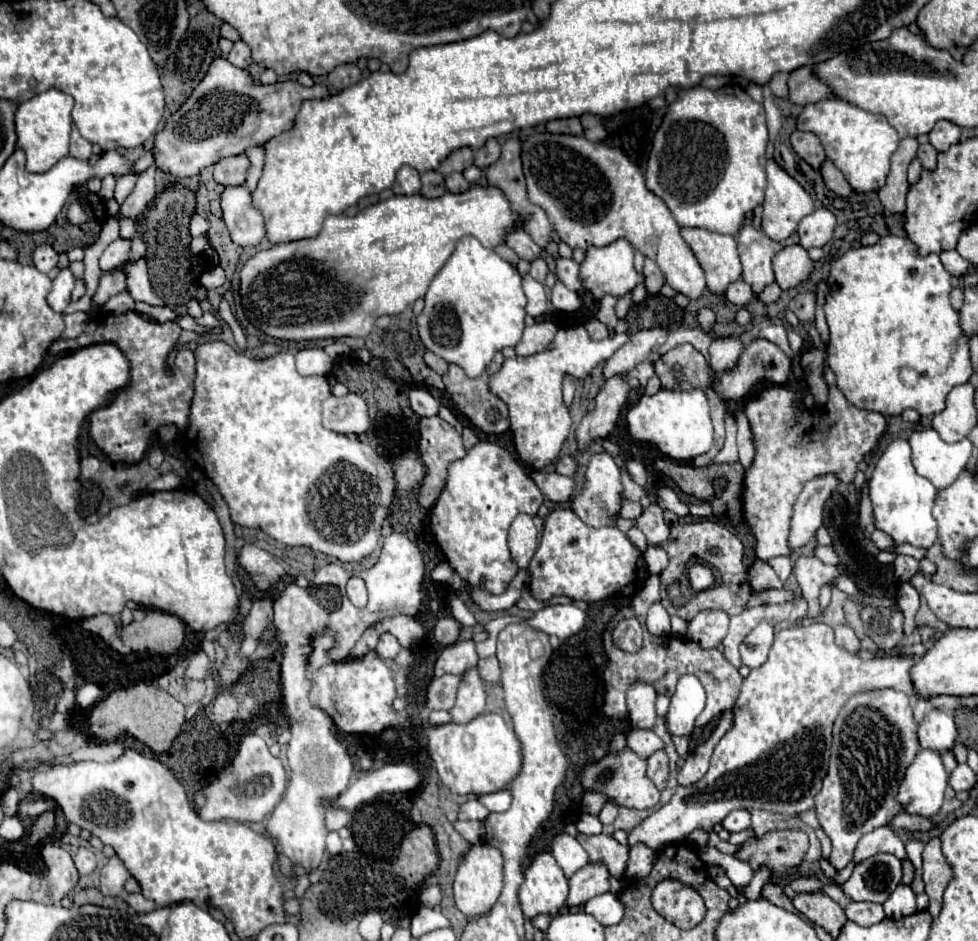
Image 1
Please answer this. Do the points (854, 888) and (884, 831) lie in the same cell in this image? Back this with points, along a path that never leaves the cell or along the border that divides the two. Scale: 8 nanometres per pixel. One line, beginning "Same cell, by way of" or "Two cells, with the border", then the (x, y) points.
Two cells, with the border (856, 865), (862, 864), (865, 860), (870, 860), (873, 856), (880, 853), (892, 854), (902, 861)

